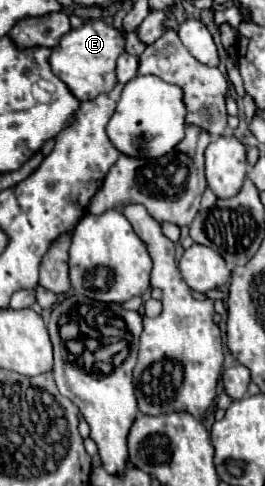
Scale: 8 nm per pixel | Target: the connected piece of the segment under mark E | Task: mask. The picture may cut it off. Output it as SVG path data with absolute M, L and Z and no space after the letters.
M86 20L78 30L70 30L62 36L60 44L52 48L50 66L52 72L70 88L70 92L80 100L96 98L98 94L108 94L116 86L116 60L124 52L124 38L120 32L102 20Z

